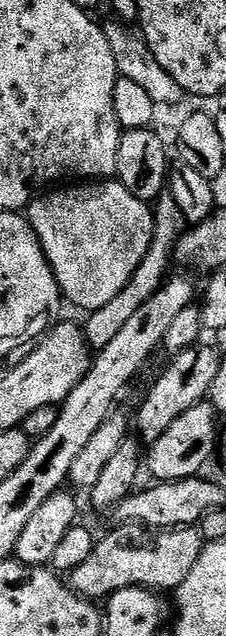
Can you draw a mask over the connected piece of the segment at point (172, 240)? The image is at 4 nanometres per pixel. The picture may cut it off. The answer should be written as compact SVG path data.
M169 193L159 196L153 207L153 214L155 216L153 241L149 245L141 265L137 265L137 269L125 285L125 289L121 289L121 293L117 293L117 297L113 297L113 301L109 301L109 305L103 305L90 312L86 316L87 324L82 324L83 336L87 339L88 347L92 349L109 345L109 341L113 341L113 337L117 337L117 333L129 322L129 317L133 317L133 313L137 313L137 309L141 309L141 305L145 305L145 301L149 301L149 297L153 297L153 293L157 293L157 289L162 287L165 282L168 274L167 265L169 261L172 262L174 248L179 243L184 231L188 230L189 224Z

